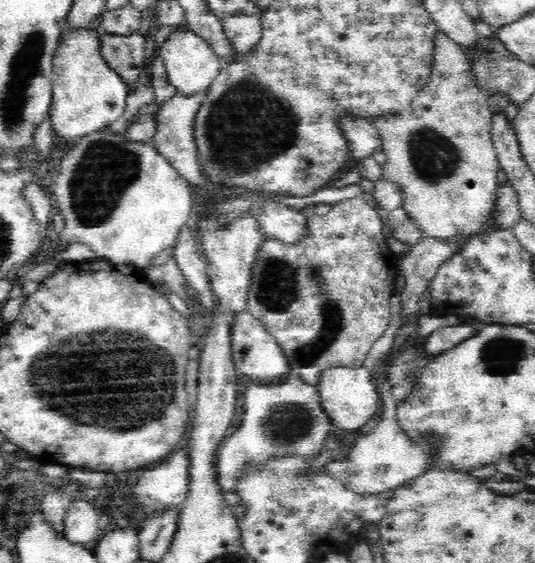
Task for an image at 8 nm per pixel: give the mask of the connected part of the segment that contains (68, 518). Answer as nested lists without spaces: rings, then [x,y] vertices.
[[[75,501],[64,517],[63,535],[74,546],[84,546],[99,540],[100,513],[96,507],[85,501]]]

